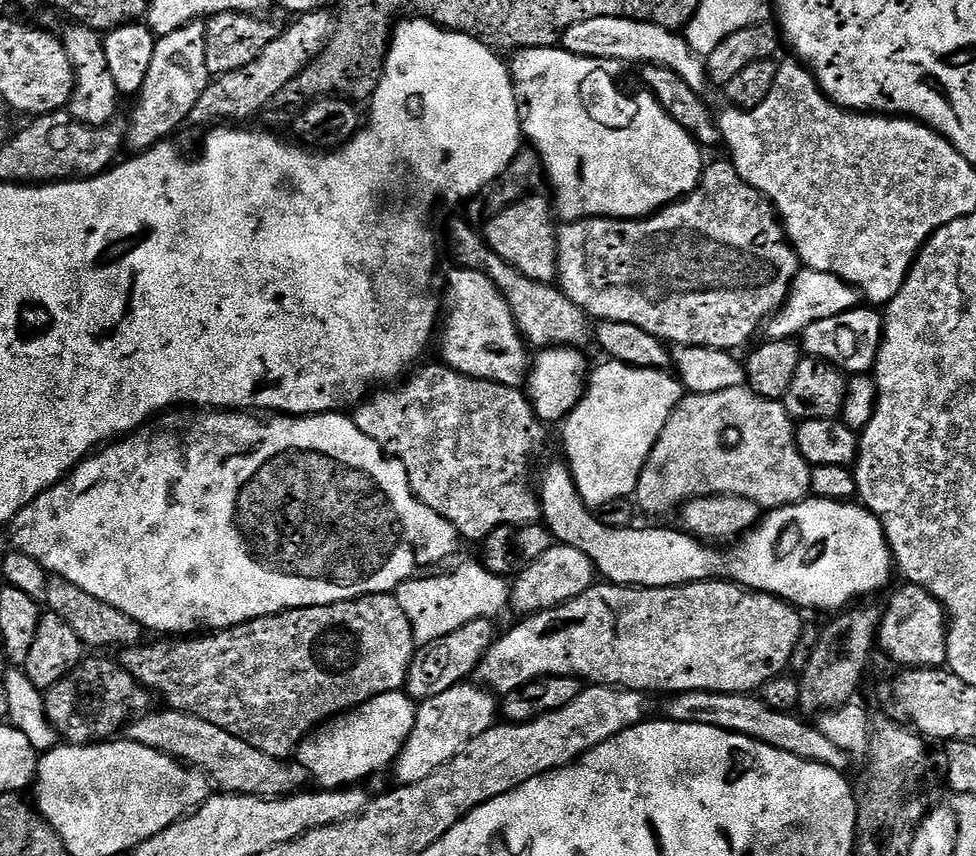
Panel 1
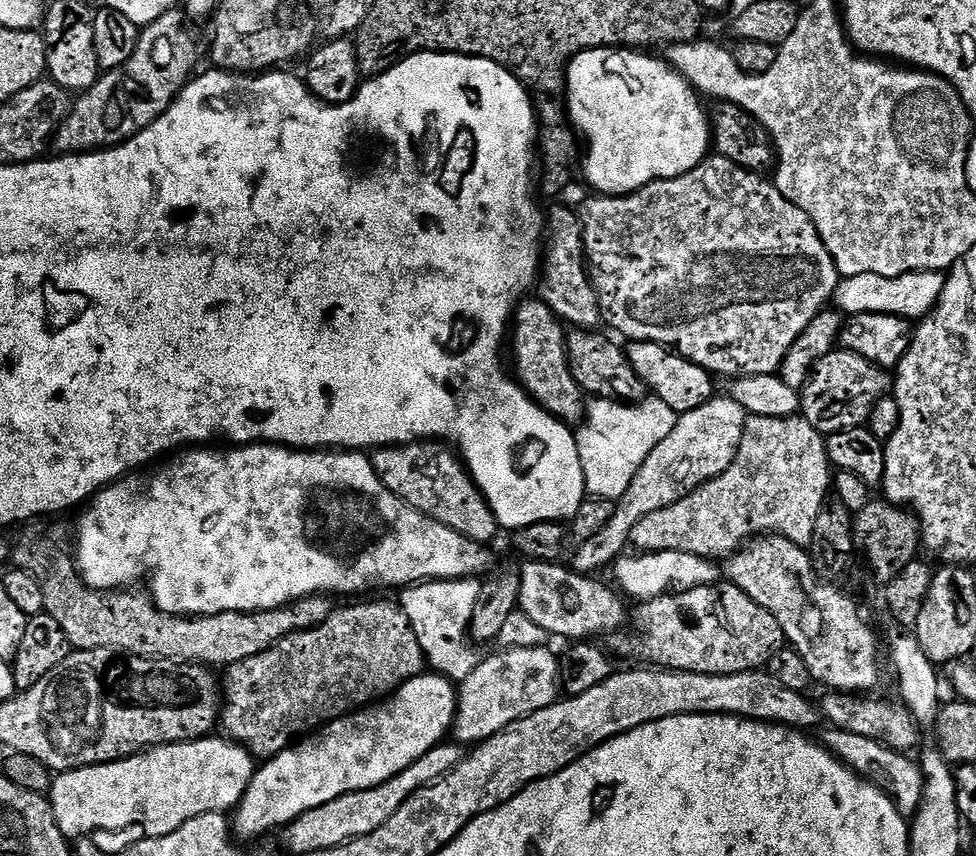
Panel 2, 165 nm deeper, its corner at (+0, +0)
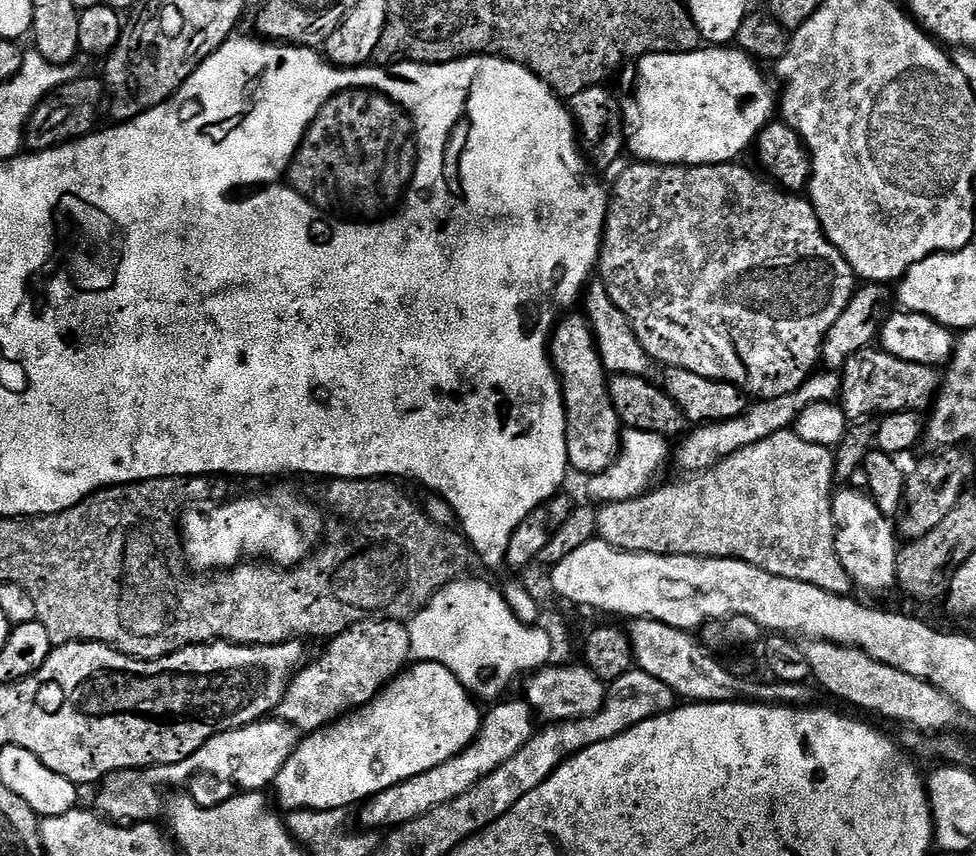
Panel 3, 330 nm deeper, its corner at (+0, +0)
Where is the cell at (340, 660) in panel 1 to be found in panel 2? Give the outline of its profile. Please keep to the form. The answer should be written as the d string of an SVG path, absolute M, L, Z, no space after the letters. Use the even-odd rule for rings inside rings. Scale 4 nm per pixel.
M399 603L392 604L352 604L349 608L337 607L317 628L307 628L301 632L290 634L282 638L270 650L262 650L262 654L254 654L254 658L246 658L242 662L229 664L222 676L222 728L226 731L227 739L240 744L245 750L252 753L253 757L261 761L272 759L279 752L285 752L297 743L301 738L321 729L332 720L337 720L339 716L347 716L349 712L354 712L358 708L367 708L370 704L375 704L398 691L408 680L413 680L415 676L421 675L425 671L426 661L422 646L418 646L418 634L414 634L414 626L410 626L410 618L406 618L404 609Z

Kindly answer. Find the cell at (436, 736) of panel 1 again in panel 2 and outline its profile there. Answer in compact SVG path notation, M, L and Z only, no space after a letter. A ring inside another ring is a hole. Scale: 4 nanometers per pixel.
M508 648L505 652L496 652L485 660L483 657L475 670L459 681L456 718L452 721L451 735L455 743L461 746L475 746L498 734L498 730L506 730L510 722L518 722L538 710L546 710L546 706L555 704L561 696L560 661L557 653L552 653L548 648Z

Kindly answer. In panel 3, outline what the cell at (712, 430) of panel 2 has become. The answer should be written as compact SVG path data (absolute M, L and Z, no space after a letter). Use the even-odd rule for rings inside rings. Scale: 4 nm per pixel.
M817 370L808 377L796 392L779 396L773 400L760 400L753 403L744 415L733 420L724 420L720 424L701 424L693 427L679 441L680 449L675 449L674 464L684 474L705 472L718 466L730 454L742 450L746 446L754 446L754 442L762 442L762 438L770 438L770 434L778 434L791 429L795 425L798 414L811 404L831 404L840 394L840 372L836 370ZM693 431L693 432L692 432ZM692 432L692 433L691 433Z

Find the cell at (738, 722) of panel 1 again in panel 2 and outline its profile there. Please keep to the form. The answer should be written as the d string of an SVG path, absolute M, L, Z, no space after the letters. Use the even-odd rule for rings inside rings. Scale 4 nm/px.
M825 727L822 743L824 749L846 765L851 772L870 781L876 788L881 788L894 802L897 810L906 818L915 817L924 802L924 773L921 765L911 759L911 755L903 752L895 752L893 748L887 748L882 742L874 738L865 738L859 734L850 734L850 730Z

